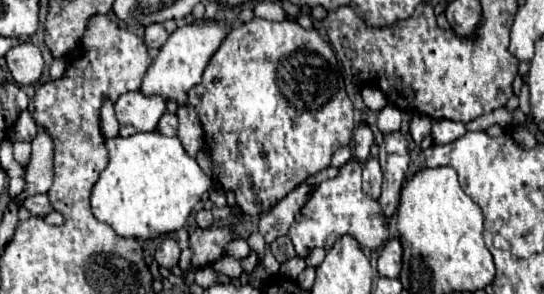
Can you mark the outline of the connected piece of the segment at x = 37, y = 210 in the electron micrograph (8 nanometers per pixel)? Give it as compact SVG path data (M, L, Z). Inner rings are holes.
M34 194L34 196L28 196L22 206L32 214L32 216L46 216L52 206L50 206L50 200L46 194Z

